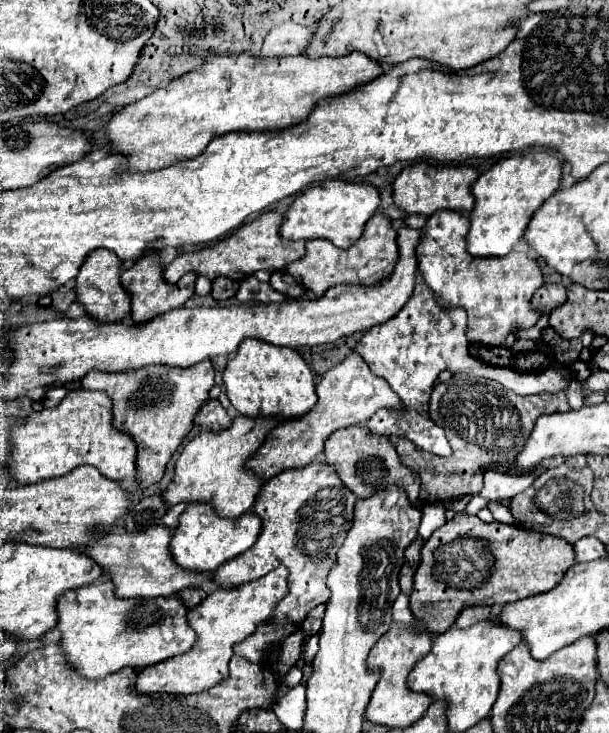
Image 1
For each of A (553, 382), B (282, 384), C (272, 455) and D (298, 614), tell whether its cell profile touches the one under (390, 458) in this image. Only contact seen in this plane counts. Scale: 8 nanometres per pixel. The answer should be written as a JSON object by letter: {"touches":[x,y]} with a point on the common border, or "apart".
{"A":{"touches":[375,433]},"B":"apart","C":{"touches":[339,429]},"D":{"touches":[339,477]}}

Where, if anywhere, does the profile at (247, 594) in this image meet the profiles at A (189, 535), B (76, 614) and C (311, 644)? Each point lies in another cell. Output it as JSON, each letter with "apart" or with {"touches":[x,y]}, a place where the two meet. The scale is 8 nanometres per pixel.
{"A":"apart","B":{"touches":[181,653]},"C":"apart"}

